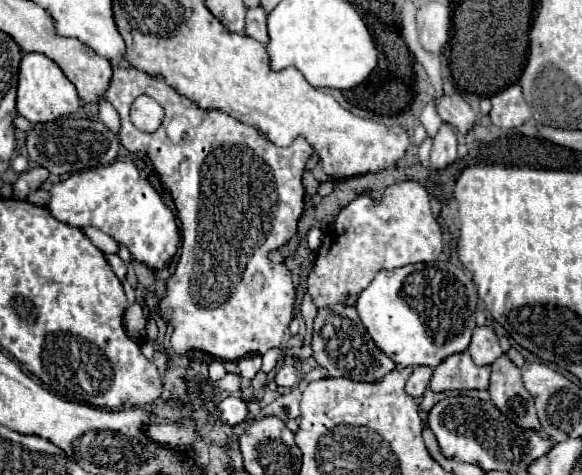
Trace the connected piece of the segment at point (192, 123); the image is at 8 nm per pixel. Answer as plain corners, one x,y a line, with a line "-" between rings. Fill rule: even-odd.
123,59
120,66
123,67
114,71
110,87
104,93
104,99
112,103
120,115
120,143
132,153
148,153
162,177
162,183
172,193
182,223
182,249
178,265
166,283
166,299
160,303
160,311
166,313
174,327
174,351
186,353
188,349
200,349
224,361
236,361
250,353
264,355
268,349
282,347
284,333
292,323
296,293
292,273
286,269
286,265
272,263
268,253
276,247
282,247
296,233
296,225
304,209
302,173
312,155
312,147
302,137
290,147
276,147
268,139
260,137
254,127
238,123
222,111
198,109
174,89
166,87
162,79
154,79
142,71
127,67
128,63
-
138,95
156,99
166,111
164,123
156,135
138,131
130,123
128,109

